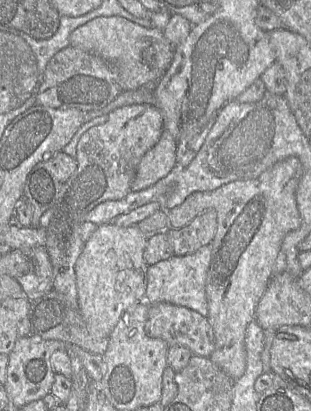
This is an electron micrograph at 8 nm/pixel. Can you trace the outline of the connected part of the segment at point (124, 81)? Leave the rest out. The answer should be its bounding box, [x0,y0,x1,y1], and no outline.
[70,16,174,91]

